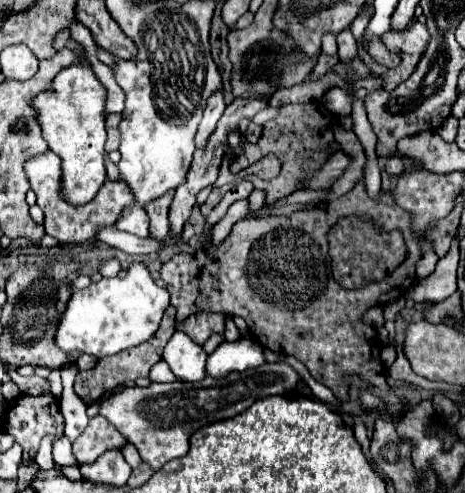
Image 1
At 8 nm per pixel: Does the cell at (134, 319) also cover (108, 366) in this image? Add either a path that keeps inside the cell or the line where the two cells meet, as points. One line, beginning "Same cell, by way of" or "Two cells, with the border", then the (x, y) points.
Two cells, with the border (98, 360), (101, 360), (103, 357), (119, 354), (150, 339), (157, 332), (163, 315), (170, 304)

